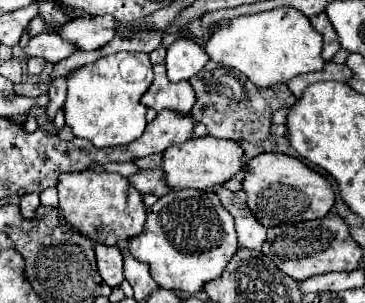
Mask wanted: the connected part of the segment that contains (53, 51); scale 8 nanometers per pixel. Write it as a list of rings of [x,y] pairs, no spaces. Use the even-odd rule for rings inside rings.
[[[37,34],[21,50],[23,50],[25,58],[29,58],[29,56],[41,56],[41,58],[45,58],[45,60],[49,60],[49,62],[55,64],[55,62],[71,56],[75,52],[75,46],[67,44],[57,34]]]

